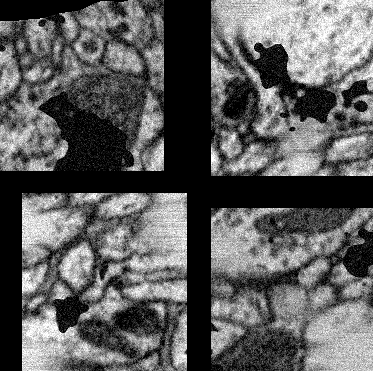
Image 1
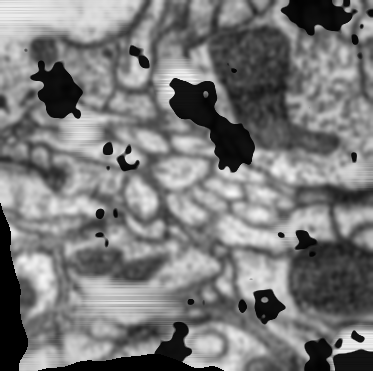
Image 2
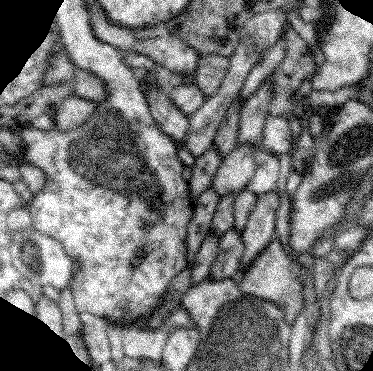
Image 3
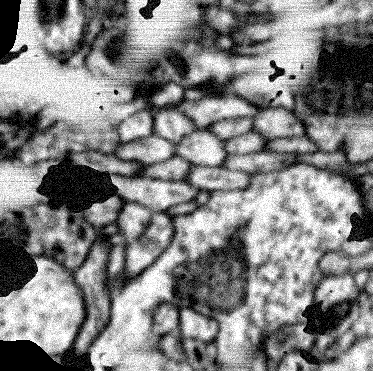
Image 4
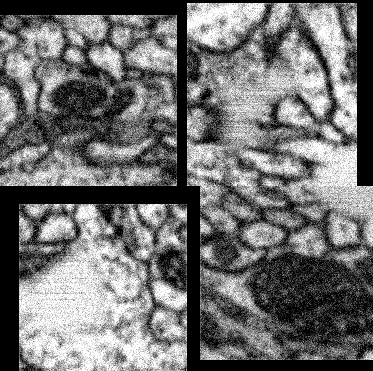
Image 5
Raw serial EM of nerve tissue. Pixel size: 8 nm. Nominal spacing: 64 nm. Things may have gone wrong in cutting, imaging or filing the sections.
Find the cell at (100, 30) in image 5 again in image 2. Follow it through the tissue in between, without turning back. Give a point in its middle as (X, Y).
(143, 197)

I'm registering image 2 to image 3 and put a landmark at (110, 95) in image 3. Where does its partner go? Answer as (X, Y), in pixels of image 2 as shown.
(203, 29)

